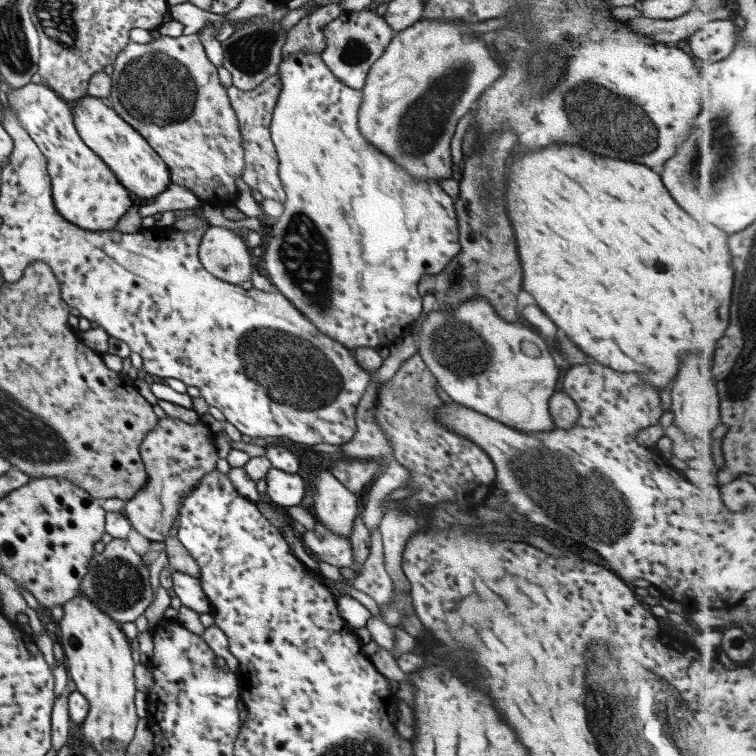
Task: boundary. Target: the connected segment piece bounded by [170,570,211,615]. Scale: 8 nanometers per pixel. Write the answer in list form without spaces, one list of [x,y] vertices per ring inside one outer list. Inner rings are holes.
[[[176,570],[170,571],[172,582],[171,595],[175,595],[182,606],[193,610],[193,612],[197,612],[199,615],[203,613],[209,614],[211,606],[209,601],[205,599],[199,579]]]

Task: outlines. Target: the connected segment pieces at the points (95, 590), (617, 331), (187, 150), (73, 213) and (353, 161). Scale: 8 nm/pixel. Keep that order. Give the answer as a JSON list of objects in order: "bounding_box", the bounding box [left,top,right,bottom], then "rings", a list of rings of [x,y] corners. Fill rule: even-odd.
[{"bounding_box":[76,538,154,624],"rings":[[[115,538],[104,544],[102,552],[95,551],[92,554],[76,595],[85,595],[89,602],[93,602],[93,606],[118,624],[135,621],[144,614],[154,598],[149,587],[148,567],[131,550],[125,539]]]},{"bounding_box":[505,144,735,392],"rings":[[[549,144],[547,148],[543,148],[543,150],[535,150],[535,152],[529,152],[529,150],[525,150],[525,152],[521,152],[521,154],[515,154],[513,158],[511,158],[513,162],[509,164],[509,176],[511,178],[507,178],[507,192],[509,194],[505,194],[505,198],[507,198],[507,214],[509,214],[509,220],[511,220],[511,224],[513,224],[513,230],[515,230],[515,240],[517,240],[517,254],[519,254],[519,262],[521,264],[521,270],[523,270],[523,290],[525,292],[529,292],[531,294],[531,298],[539,304],[539,308],[543,310],[547,316],[549,316],[549,320],[555,324],[559,331],[563,330],[565,334],[567,334],[567,338],[581,350],[581,352],[585,352],[587,356],[591,356],[594,361],[601,363],[603,366],[608,366],[611,370],[622,372],[622,373],[639,373],[642,376],[642,379],[653,385],[657,392],[664,388],[665,386],[669,387],[672,378],[675,376],[675,372],[677,372],[677,366],[679,366],[679,358],[681,356],[685,356],[685,354],[689,354],[689,352],[699,352],[699,350],[703,350],[703,352],[713,352],[715,350],[715,340],[719,340],[723,334],[725,334],[725,330],[727,330],[727,326],[729,326],[729,306],[731,306],[731,294],[733,294],[733,282],[735,282],[735,268],[733,268],[733,260],[731,260],[731,250],[729,250],[729,244],[727,244],[727,240],[729,240],[730,234],[723,230],[719,226],[713,226],[713,224],[697,224],[697,222],[693,222],[673,200],[671,200],[671,196],[667,194],[667,190],[661,186],[661,180],[659,180],[659,176],[655,174],[655,172],[651,172],[649,168],[645,168],[645,166],[641,166],[641,164],[635,164],[635,162],[621,162],[621,160],[613,160],[613,158],[601,158],[601,156],[597,156],[597,154],[591,154],[591,152],[585,152],[585,148],[579,148],[579,146],[565,146],[565,144]],[[699,292],[703,292],[703,296],[709,296],[709,292],[711,292],[711,296],[713,296],[713,302],[711,302],[711,296],[709,296],[709,302],[703,302],[703,296],[699,296]],[[693,308],[697,310],[697,308],[719,308],[719,310],[703,310],[703,312],[693,312]]]},{"bounding_box":[105,32,244,208],"rings":[[[198,32],[169,37],[156,36],[145,44],[130,41],[112,62],[110,91],[105,98],[117,116],[137,131],[147,145],[168,166],[172,184],[187,188],[201,202],[214,202],[219,208],[235,200],[235,180],[244,167],[239,123],[231,108],[226,88],[219,84],[216,68],[209,62],[198,39]]]},{"bounding_box":[4,83,135,231],"rings":[[[27,83],[21,88],[7,90],[4,97],[16,114],[15,120],[27,132],[33,144],[45,160],[45,170],[51,184],[51,198],[57,212],[71,224],[79,228],[100,231],[113,229],[121,215],[135,202],[129,198],[128,191],[118,182],[111,170],[79,139],[73,125],[71,108],[43,83]]]},{"bounding_box":[259,53,459,350],"rings":[[[293,53],[288,54],[280,59],[277,65],[276,75],[279,77],[280,87],[279,94],[277,95],[277,102],[274,104],[272,110],[272,118],[269,126],[270,140],[272,141],[274,150],[277,154],[278,161],[278,178],[280,184],[283,188],[283,192],[286,195],[283,204],[282,213],[277,217],[277,222],[268,228],[269,238],[263,243],[263,255],[259,263],[259,267],[268,280],[271,281],[272,285],[276,288],[277,292],[281,293],[289,302],[293,304],[294,308],[298,310],[306,319],[309,319],[317,328],[321,334],[332,338],[334,341],[340,342],[345,348],[353,350],[355,347],[375,347],[387,343],[395,343],[399,341],[402,337],[409,333],[409,330],[413,326],[413,322],[419,316],[421,312],[421,297],[417,292],[418,282],[422,279],[422,276],[432,274],[439,274],[449,261],[459,253],[458,243],[458,226],[456,221],[456,212],[454,211],[453,198],[449,197],[439,186],[441,180],[413,180],[409,178],[410,174],[406,173],[402,166],[389,160],[385,157],[385,154],[381,154],[379,150],[375,150],[373,146],[369,146],[369,142],[365,142],[357,130],[357,111],[359,110],[359,105],[361,104],[362,92],[360,90],[355,90],[354,88],[349,88],[345,86],[340,80],[337,80],[333,73],[327,68],[327,65],[321,60],[321,56],[313,53]]]}]

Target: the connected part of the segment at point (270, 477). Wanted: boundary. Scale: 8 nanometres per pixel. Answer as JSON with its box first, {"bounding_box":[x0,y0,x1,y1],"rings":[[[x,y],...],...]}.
{"bounding_box":[263,467,307,509],"rings":[[[271,467],[263,479],[266,482],[266,496],[273,507],[282,509],[306,501],[307,486],[301,472],[288,473]]]}

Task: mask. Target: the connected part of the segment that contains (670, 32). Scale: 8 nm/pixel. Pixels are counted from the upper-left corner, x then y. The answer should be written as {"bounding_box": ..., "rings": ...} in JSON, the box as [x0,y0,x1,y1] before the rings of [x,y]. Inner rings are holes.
{"bounding_box":[628,8,709,45],"rings":[[[691,8],[685,14],[673,20],[653,20],[652,18],[633,17],[628,26],[637,34],[644,34],[654,42],[665,45],[684,45],[688,36],[693,34],[699,25],[709,20],[709,14],[697,8]]]}

